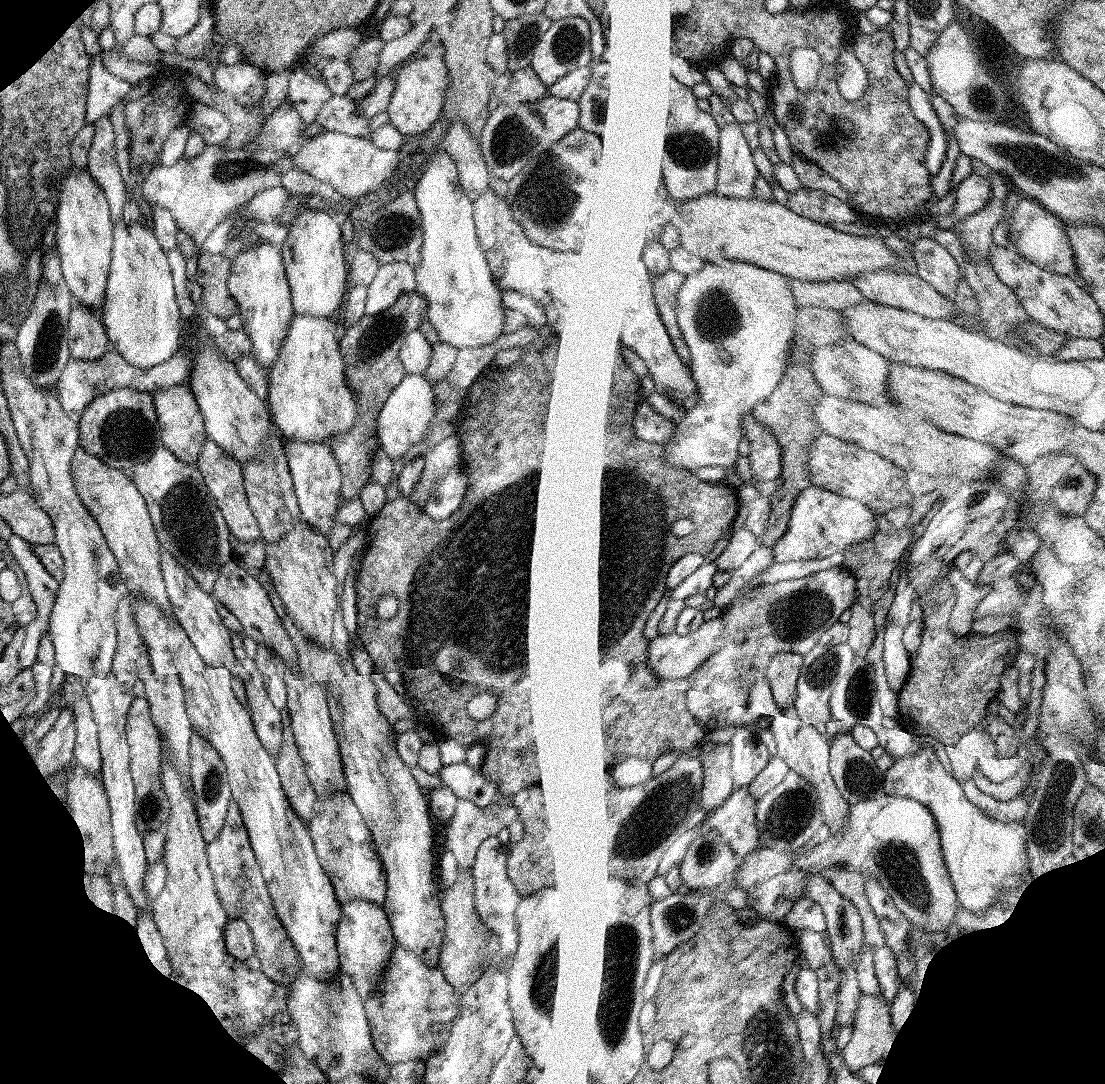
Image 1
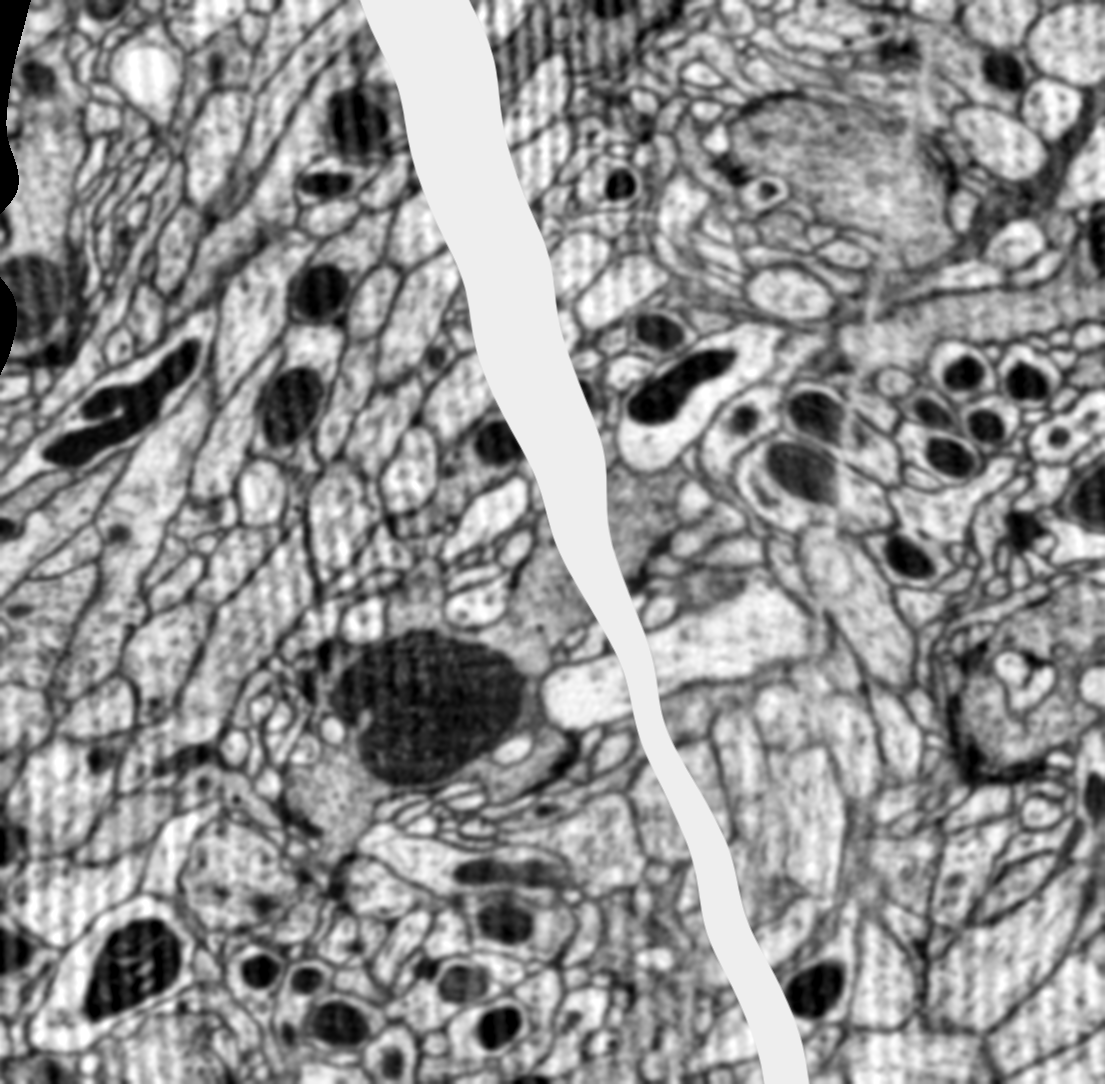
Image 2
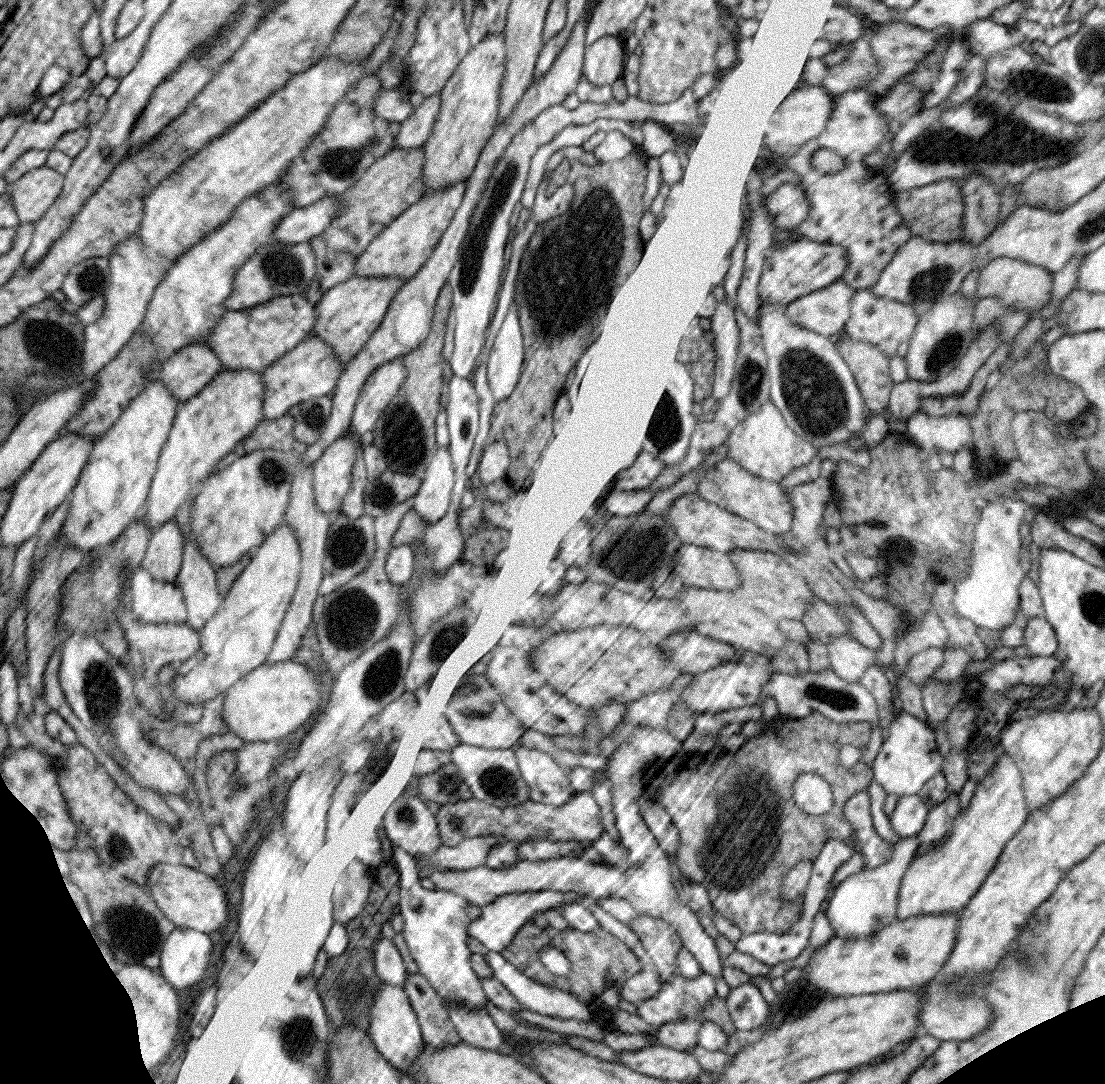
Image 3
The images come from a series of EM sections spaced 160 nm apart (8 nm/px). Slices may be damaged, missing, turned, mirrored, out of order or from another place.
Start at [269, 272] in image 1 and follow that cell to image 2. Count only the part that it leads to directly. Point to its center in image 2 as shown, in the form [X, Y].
[574, 262]

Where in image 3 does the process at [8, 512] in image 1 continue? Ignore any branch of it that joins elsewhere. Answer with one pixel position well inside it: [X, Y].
[28, 194]

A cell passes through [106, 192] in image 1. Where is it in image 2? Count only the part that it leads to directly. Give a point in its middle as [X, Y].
[585, 98]

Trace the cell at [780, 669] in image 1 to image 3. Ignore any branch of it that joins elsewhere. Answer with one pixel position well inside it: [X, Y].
[825, 308]

